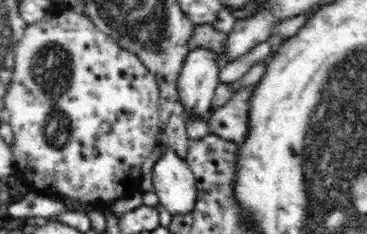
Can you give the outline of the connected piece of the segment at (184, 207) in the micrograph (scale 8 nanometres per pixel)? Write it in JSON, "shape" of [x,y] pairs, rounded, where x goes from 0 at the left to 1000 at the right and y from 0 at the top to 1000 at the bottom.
{"shape":[[[469,628],[450,632],[441,671],[420,701],[417,816],[469,923],[515,910],[534,863],[534,756]]]}

